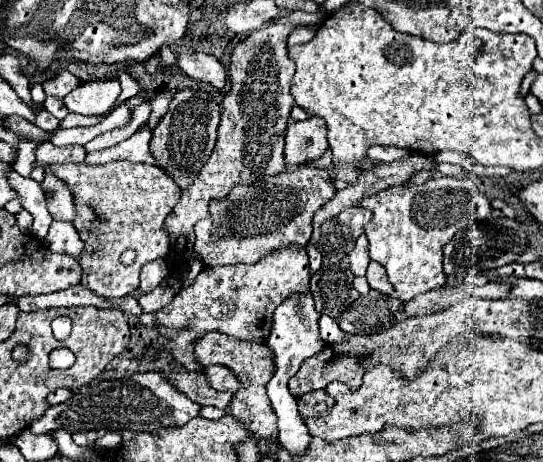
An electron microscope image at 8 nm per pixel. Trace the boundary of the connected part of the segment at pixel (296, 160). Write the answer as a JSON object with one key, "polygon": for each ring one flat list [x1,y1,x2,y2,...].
{"polygon":[[308,117,294,121,286,131,286,163,296,169,320,159,330,149,326,141,326,121,320,117]]}

